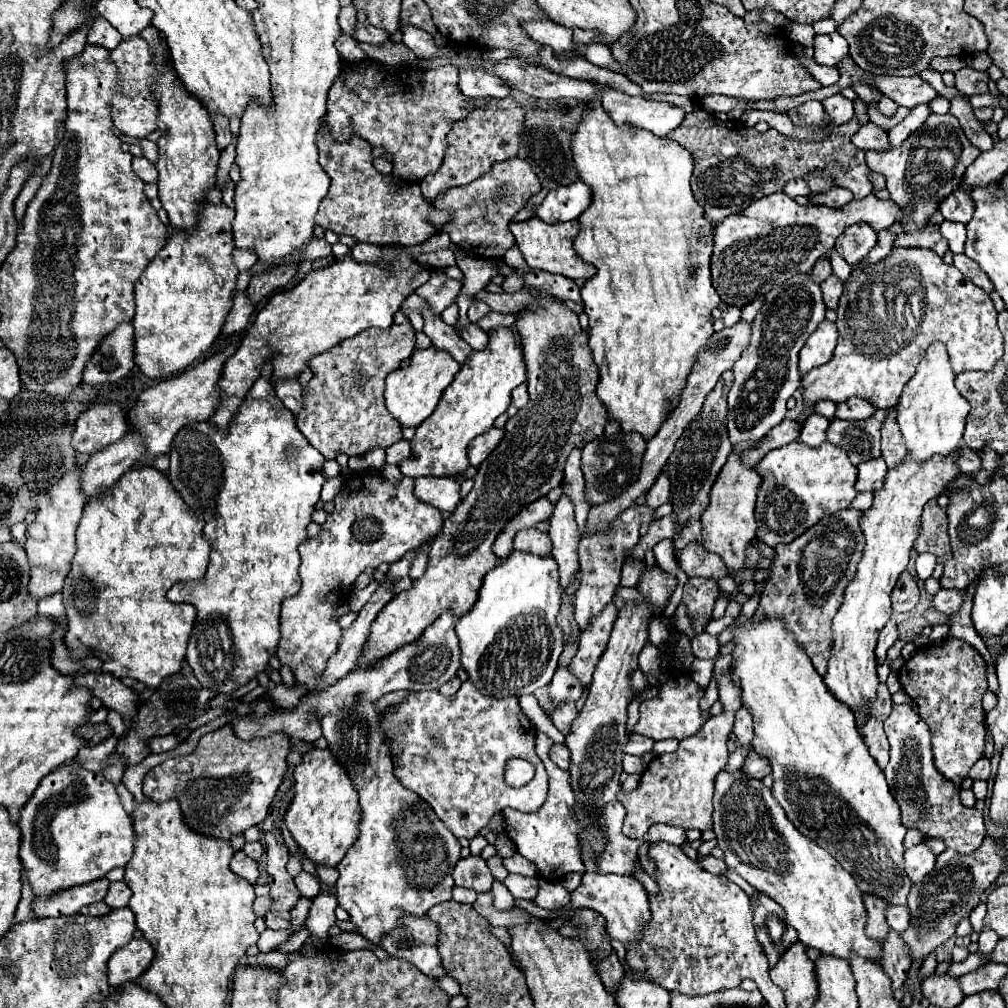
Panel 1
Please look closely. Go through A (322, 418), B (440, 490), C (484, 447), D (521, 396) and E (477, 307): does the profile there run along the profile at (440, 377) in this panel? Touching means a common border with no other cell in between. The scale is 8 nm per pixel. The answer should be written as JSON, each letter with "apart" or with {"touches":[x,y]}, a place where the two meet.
{"A":{"touches":[385,401]},"B":"apart","C":"apart","D":"apart","E":"apart"}

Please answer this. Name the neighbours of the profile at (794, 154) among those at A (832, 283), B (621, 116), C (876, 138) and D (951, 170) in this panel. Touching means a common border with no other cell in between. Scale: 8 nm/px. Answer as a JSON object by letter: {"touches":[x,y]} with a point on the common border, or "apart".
{"A":"apart","B":{"touches":[677,127]},"C":{"touches":[853,143]},"D":{"touches":[866,162]}}

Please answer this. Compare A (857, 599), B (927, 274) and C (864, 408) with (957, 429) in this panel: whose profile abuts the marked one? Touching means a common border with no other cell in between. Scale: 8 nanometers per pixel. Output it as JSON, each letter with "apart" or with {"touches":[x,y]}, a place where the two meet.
{"A":{"touches":[931,457]},"B":{"touches":[919,363]},"C":"apart"}

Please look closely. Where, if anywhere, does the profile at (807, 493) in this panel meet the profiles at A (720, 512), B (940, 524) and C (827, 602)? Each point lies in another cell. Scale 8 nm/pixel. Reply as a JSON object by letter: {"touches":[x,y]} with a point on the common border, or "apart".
{"A":{"touches":[755,502]},"B":"apart","C":{"touches":[811,527]}}

